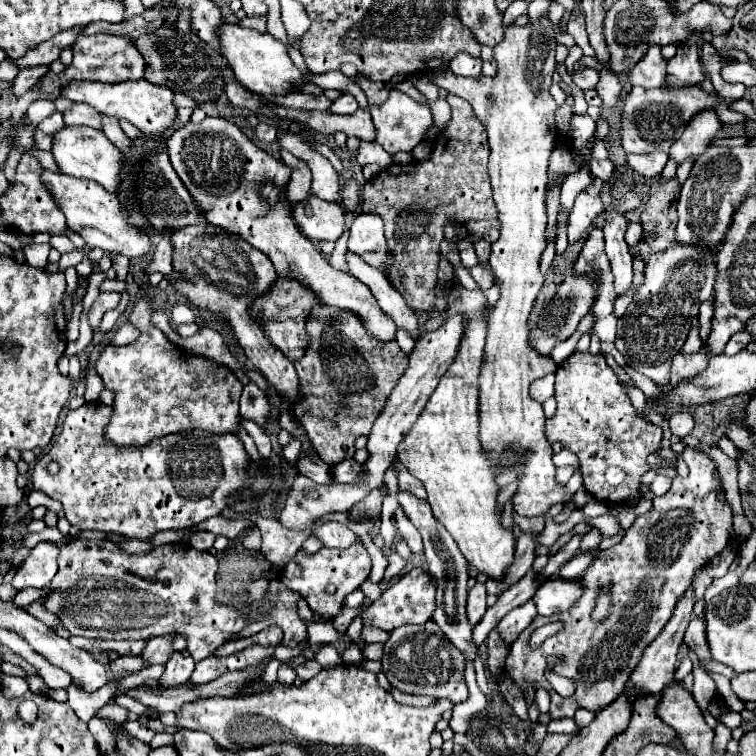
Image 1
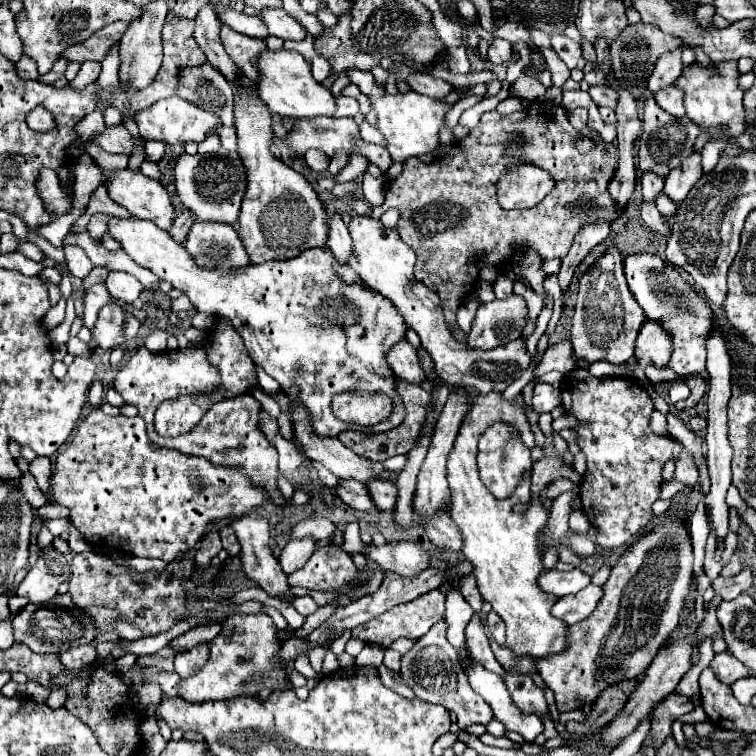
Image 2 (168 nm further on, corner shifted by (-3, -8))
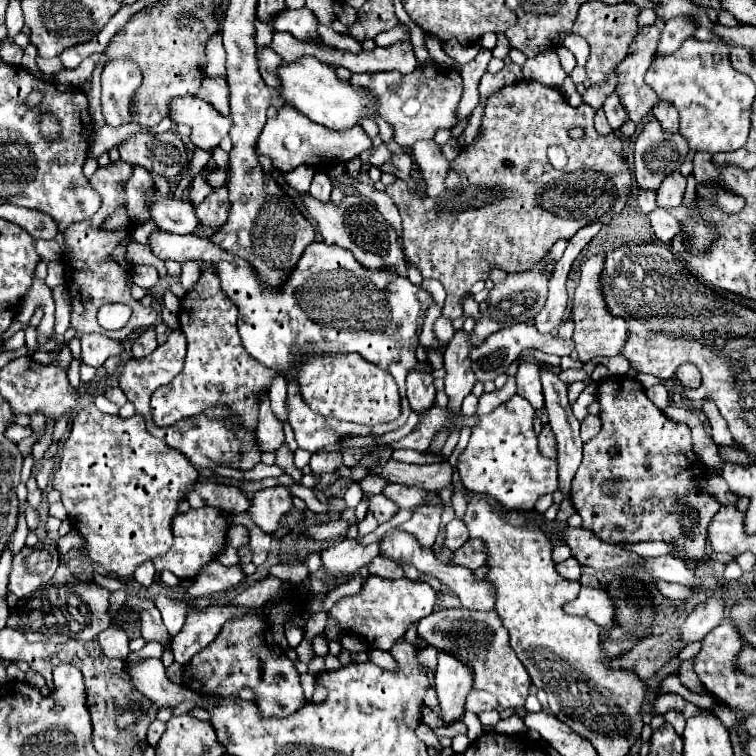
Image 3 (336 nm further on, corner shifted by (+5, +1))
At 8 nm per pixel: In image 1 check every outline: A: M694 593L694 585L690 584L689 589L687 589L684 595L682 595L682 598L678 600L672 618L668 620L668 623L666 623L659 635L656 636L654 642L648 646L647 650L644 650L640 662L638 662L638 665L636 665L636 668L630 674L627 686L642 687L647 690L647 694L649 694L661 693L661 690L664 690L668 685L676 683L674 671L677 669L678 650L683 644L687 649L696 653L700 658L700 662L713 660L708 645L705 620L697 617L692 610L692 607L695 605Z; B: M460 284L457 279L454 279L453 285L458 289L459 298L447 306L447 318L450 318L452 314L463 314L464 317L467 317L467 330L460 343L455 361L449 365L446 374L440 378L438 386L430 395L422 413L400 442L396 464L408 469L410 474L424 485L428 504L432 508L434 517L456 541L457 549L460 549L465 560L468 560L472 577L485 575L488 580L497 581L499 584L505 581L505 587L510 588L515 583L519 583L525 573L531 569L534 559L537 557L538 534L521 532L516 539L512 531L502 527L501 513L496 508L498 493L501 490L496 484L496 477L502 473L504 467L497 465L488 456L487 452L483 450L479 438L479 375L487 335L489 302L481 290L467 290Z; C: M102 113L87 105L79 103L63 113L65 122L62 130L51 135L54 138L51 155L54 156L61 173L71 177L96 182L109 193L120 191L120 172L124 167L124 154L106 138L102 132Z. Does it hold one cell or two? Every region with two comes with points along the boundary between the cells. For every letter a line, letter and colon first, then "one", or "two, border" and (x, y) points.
A: two, border (693, 612), (684, 631), (683, 643)
B: two, border (517, 539), (515, 541), (514, 560), (507, 569), (505, 581)
C: two, border (65, 126), (83, 125), (101, 131)

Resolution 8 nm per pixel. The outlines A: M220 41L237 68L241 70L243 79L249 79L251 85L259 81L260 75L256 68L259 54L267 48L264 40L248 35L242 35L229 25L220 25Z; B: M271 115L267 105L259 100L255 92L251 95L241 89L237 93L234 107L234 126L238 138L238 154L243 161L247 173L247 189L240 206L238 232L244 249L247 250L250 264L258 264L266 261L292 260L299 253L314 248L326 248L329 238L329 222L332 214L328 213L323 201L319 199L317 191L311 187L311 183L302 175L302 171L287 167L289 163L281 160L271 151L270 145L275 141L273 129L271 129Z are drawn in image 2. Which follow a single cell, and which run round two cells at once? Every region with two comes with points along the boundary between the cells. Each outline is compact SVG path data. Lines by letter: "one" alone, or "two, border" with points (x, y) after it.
A: one
B: one

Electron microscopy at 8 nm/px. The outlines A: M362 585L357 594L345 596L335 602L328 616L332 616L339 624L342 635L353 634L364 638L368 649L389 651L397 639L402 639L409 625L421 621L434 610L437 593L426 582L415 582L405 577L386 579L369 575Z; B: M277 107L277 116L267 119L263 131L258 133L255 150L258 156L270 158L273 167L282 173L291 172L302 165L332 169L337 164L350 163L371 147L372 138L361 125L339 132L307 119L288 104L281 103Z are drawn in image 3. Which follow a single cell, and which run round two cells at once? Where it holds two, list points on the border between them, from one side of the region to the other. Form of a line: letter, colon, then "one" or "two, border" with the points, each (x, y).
A: one
B: one

